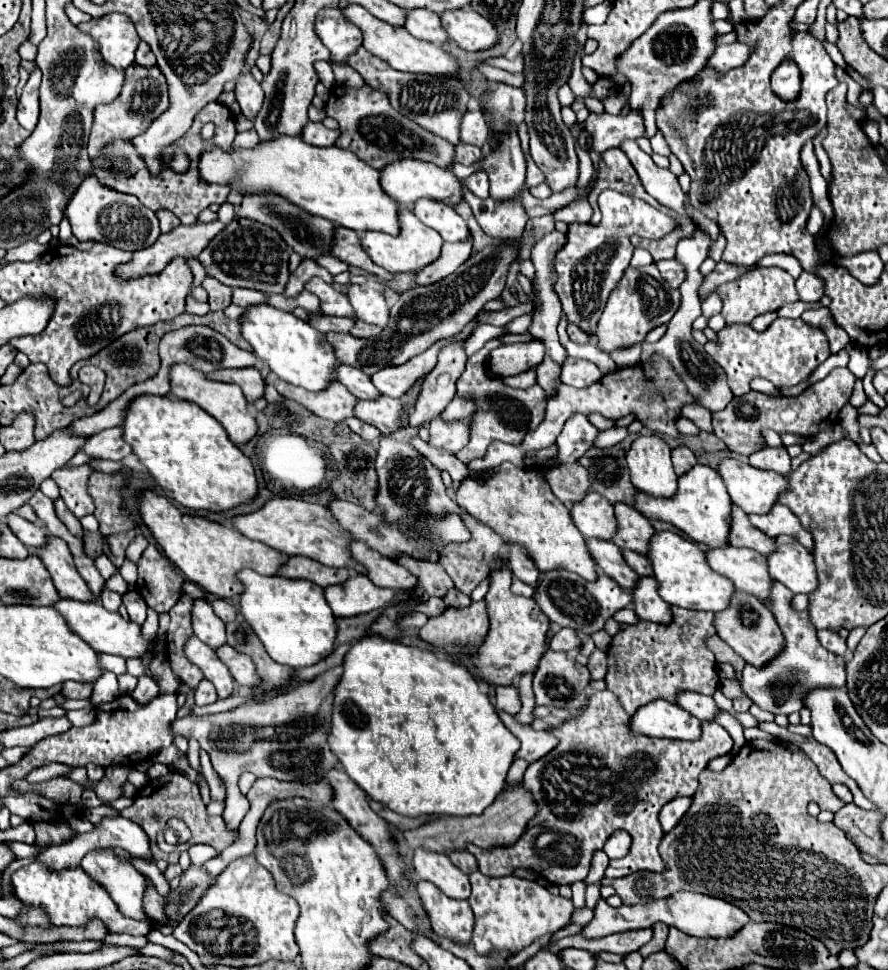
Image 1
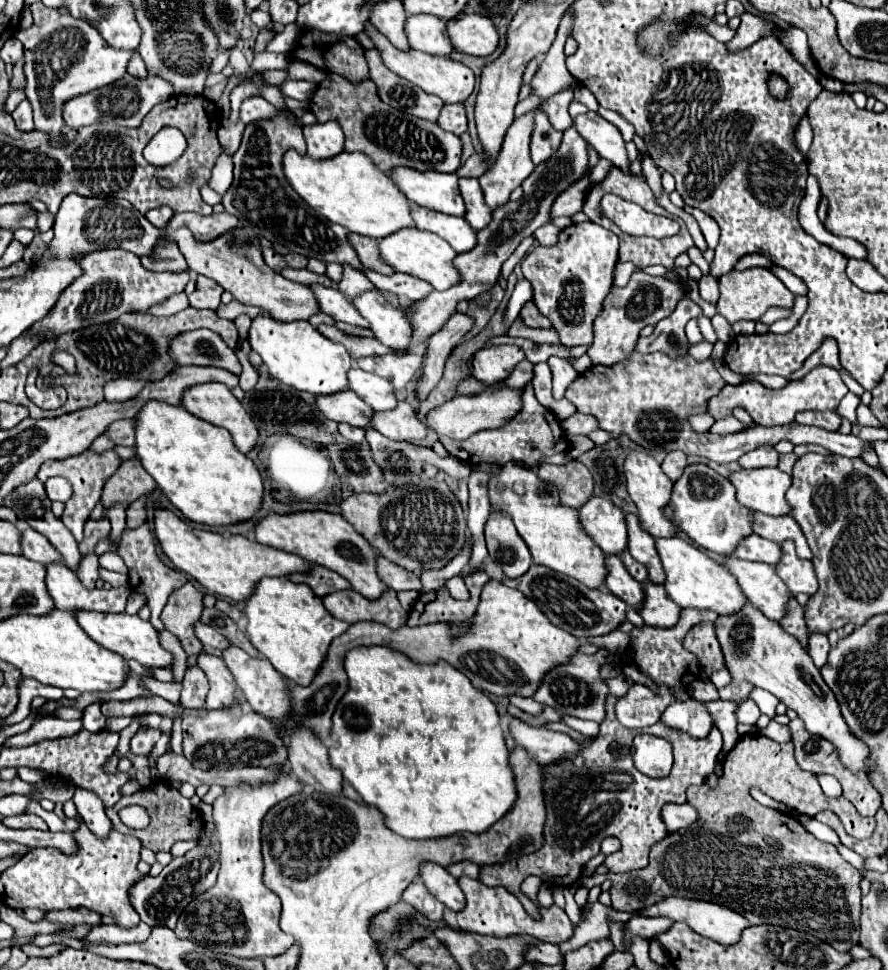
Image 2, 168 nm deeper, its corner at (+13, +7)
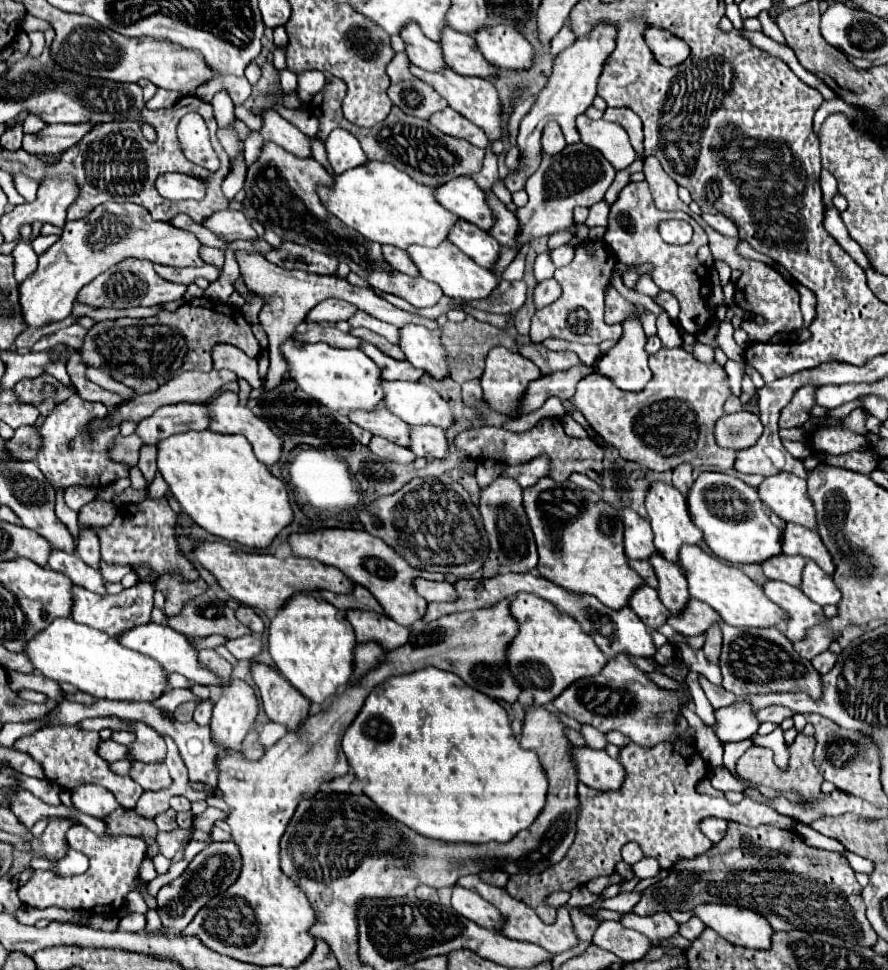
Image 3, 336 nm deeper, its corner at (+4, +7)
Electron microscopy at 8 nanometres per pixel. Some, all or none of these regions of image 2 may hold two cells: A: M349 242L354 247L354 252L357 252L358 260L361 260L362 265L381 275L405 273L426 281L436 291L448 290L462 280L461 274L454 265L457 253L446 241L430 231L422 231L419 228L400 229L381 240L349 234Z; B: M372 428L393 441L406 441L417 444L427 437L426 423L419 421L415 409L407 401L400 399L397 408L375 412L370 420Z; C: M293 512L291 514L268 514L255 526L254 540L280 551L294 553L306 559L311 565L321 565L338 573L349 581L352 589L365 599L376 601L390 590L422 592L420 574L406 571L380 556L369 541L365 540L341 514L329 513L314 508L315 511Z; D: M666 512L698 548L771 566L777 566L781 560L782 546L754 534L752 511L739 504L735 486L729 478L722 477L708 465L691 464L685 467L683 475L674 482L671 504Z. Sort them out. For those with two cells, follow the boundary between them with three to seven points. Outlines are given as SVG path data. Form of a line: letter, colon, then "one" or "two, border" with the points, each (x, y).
A: two, border (378, 240), (377, 251), (380, 258), (396, 271)
B: one
C: two, border (380, 556), (376, 560), (376, 572), (390, 589)
D: two, border (754, 534), (747, 535), (736, 546), (731, 553), (732, 555)

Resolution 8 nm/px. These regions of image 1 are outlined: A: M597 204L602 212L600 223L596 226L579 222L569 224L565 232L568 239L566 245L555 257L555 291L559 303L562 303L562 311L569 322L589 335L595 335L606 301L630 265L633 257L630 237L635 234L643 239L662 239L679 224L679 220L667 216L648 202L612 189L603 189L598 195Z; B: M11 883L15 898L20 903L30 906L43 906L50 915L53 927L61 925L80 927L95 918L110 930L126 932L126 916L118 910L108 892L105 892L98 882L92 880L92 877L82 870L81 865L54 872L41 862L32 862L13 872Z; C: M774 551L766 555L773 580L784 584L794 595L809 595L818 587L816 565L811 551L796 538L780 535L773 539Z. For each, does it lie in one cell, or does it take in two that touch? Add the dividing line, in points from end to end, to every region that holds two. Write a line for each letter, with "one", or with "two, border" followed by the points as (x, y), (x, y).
A: one
B: one
C: one

